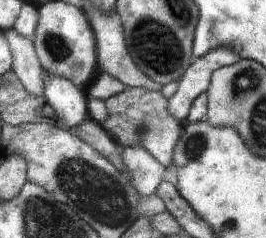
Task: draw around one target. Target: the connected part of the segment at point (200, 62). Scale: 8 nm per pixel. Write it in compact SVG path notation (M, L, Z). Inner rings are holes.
M225 47L193 60L189 70L179 80L177 91L168 99L168 110L181 126L187 124L186 118L194 100L209 90L211 75L218 68L233 64L239 59L240 56L232 47Z

